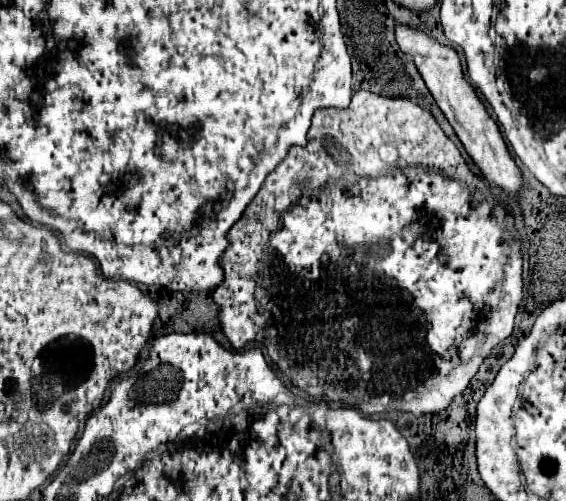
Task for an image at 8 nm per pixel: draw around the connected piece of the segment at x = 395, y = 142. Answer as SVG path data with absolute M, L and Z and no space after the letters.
M360 90L352 96L348 110L316 110L306 146L292 146L282 164L266 178L264 186L232 230L230 246L222 256L224 282L212 292L220 306L220 324L234 348L264 344L272 362L292 380L294 386L312 394L328 396L334 402L356 406L364 414L402 410L414 416L444 410L450 400L464 392L490 350L508 338L514 316L522 302L522 256L514 230L514 218L498 204L488 182L474 176L458 148L436 124L430 110L406 98L384 98Z

